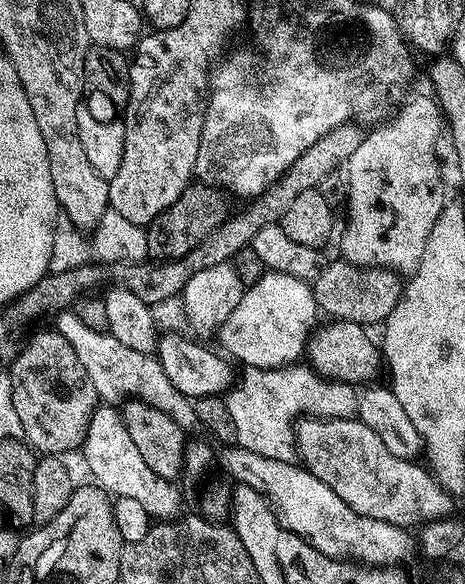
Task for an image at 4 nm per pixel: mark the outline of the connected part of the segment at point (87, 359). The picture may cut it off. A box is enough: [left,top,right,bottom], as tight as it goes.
[54,309,197,429]

